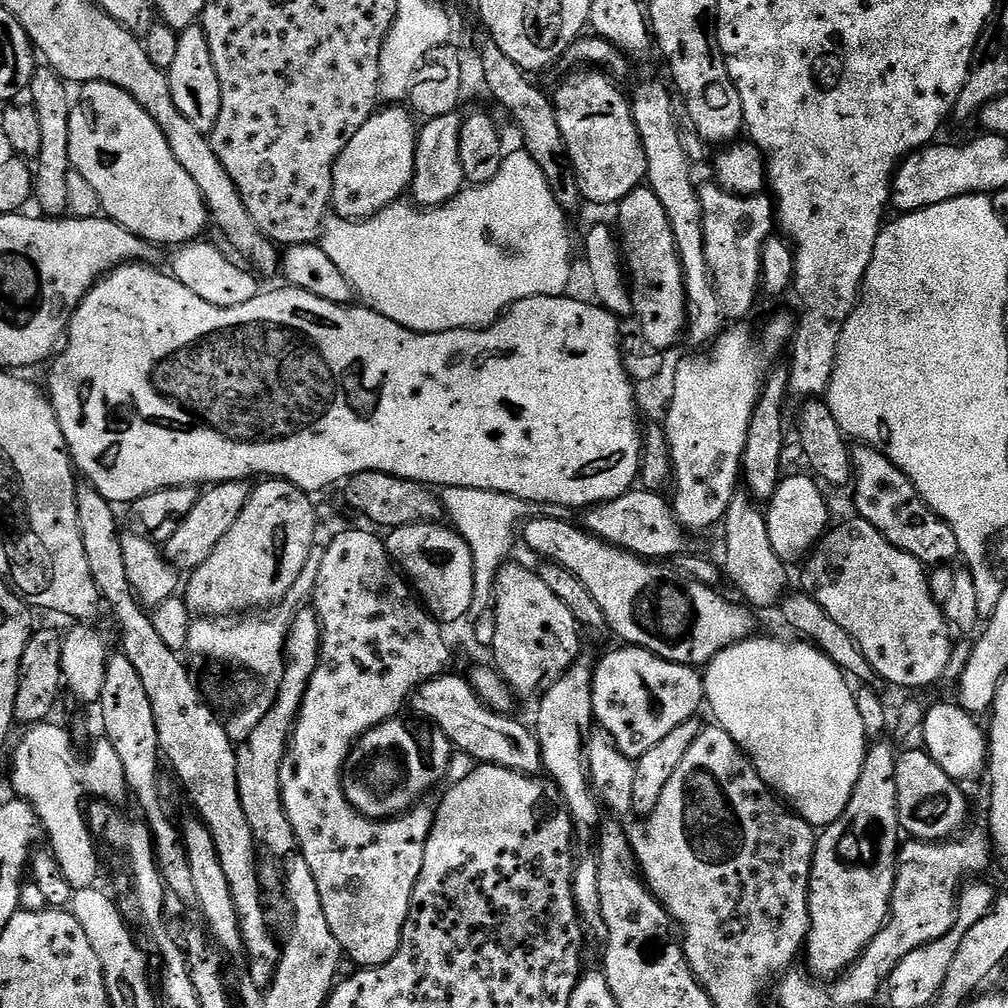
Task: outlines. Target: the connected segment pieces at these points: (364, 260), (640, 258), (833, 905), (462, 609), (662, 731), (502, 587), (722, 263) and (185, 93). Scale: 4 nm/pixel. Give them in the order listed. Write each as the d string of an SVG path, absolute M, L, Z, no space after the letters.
M517 150L503 157L498 174L490 178L490 182L468 186L453 197L451 203L440 207L421 210L411 203L397 202L384 208L366 220L343 220L341 216L329 215L325 219L322 235L318 241L324 249L326 258L338 266L346 282L352 287L353 293L360 296L367 307L373 308L378 314L398 322L398 326L408 328L411 332L449 332L450 330L466 330L467 328L482 329L499 320L507 312L509 306L517 304L522 298L538 298L539 296L563 296L569 291L568 283L572 280L572 236L568 233L566 213L554 198L538 162L530 158L528 153Z
M647 186L635 188L626 199L620 201L618 211L620 211L618 243L622 253L622 264L626 269L627 279L630 281L631 315L636 316L637 322L640 323L639 335L649 349L665 350L664 348L672 348L679 340L682 340L686 332L688 296L684 293L684 272L680 267L680 255L676 250L676 239L672 234L668 215L662 202L658 202L656 195Z
M891 743L876 744L873 748L871 745L864 753L862 770L858 774L854 794L850 794L850 802L846 802L846 810L842 810L840 817L817 835L808 879L808 936L802 945L803 955L808 955L807 971L817 981L828 982L847 972L888 921L896 881L898 845L902 837L896 813L897 755Z
M407 524L387 533L388 555L410 581L425 609L441 625L460 620L477 599L474 594L474 562L470 546L451 527L439 524Z
M619 646L613 652L608 652L600 661L594 664L592 674L592 702L595 723L607 733L609 739L616 744L624 756L639 758L650 750L650 746L662 742L674 726L682 726L682 722L693 719L696 711L702 708L704 699L704 681L698 675L695 667L686 664L675 664L658 658L645 648Z
M506 562L496 574L494 587L494 601L496 608L492 612L494 618L494 642L490 649L493 656L494 667L500 673L500 677L508 684L517 697L539 697L569 667L577 662L580 652L580 636L582 629L575 620L575 616L567 608L566 604L558 600L558 597L542 582L542 578L531 568L523 568L520 564Z
M709 182L698 190L703 232L704 256L707 258L709 280L719 300L723 317L740 322L754 306L755 290L760 283L760 260L764 241L774 228L774 204L764 194L756 197L735 196L719 185Z
M199 23L191 24L177 35L175 59L166 75L178 114L182 114L182 118L186 118L186 122L190 122L199 132L211 133L218 118L218 110L222 108L222 90L218 74L214 74L214 62L210 58L208 39Z

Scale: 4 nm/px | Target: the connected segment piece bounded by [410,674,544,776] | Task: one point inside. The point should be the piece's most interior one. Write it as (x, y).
(448, 702)

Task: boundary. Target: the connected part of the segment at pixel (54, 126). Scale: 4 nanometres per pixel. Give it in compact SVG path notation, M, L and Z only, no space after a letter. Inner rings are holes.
M47 66L37 67L28 87L28 95L30 94L32 98L30 104L38 117L41 133L40 152L34 164L33 195L35 203L38 202L41 208L39 208L39 211L48 218L61 217L68 210L69 198L66 180L67 174L72 170L71 160L69 158L69 114L71 112L72 100L70 96L68 98L67 90L69 91L65 81L60 79L60 76Z

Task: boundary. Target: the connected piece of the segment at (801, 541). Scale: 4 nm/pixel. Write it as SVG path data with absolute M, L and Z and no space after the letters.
M785 475L766 504L770 545L777 558L785 562L799 561L805 554L811 553L830 528L828 504L820 493L821 485L811 475L808 476Z

